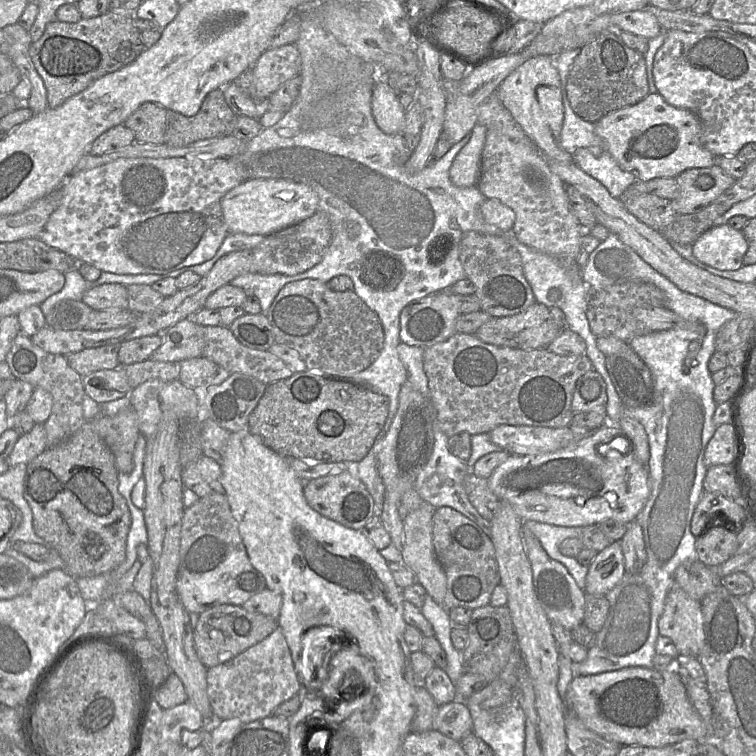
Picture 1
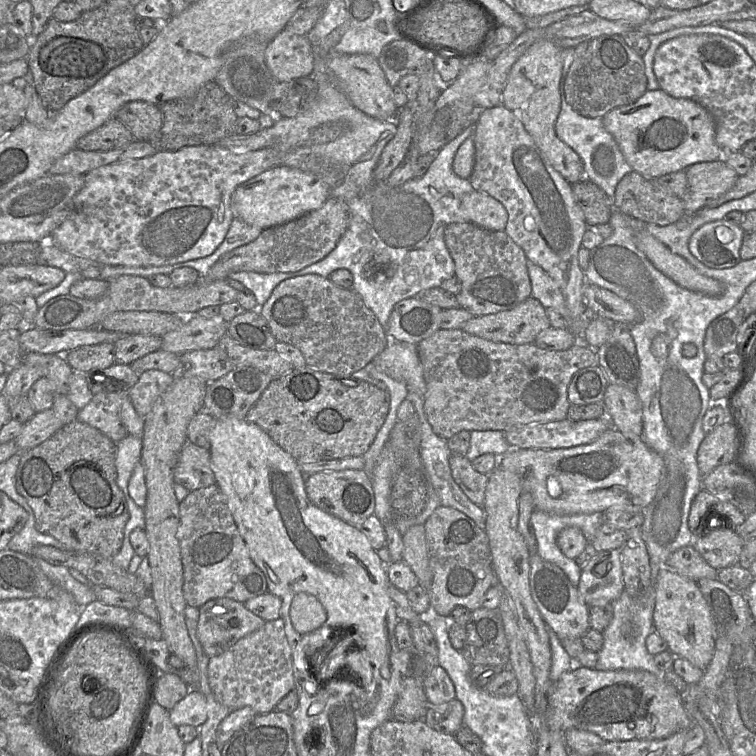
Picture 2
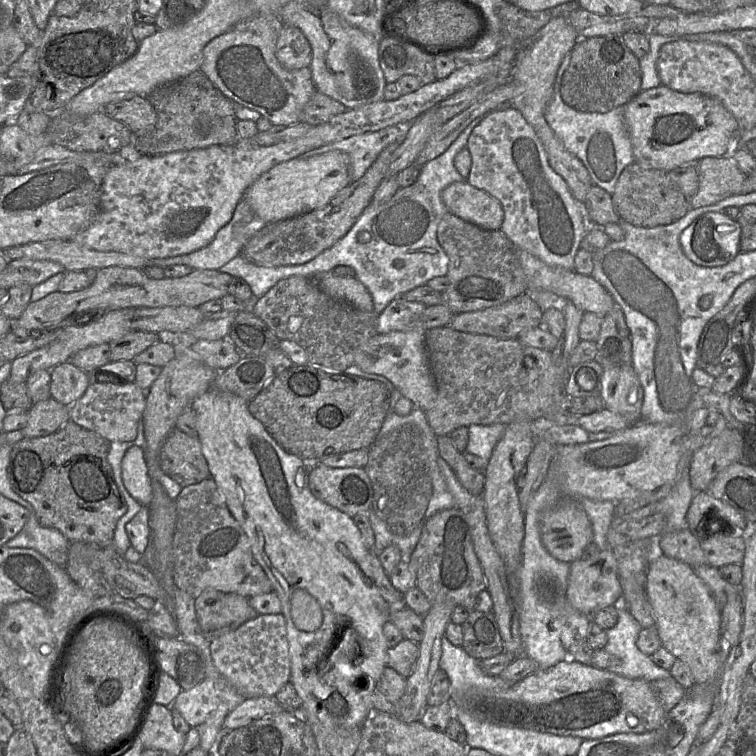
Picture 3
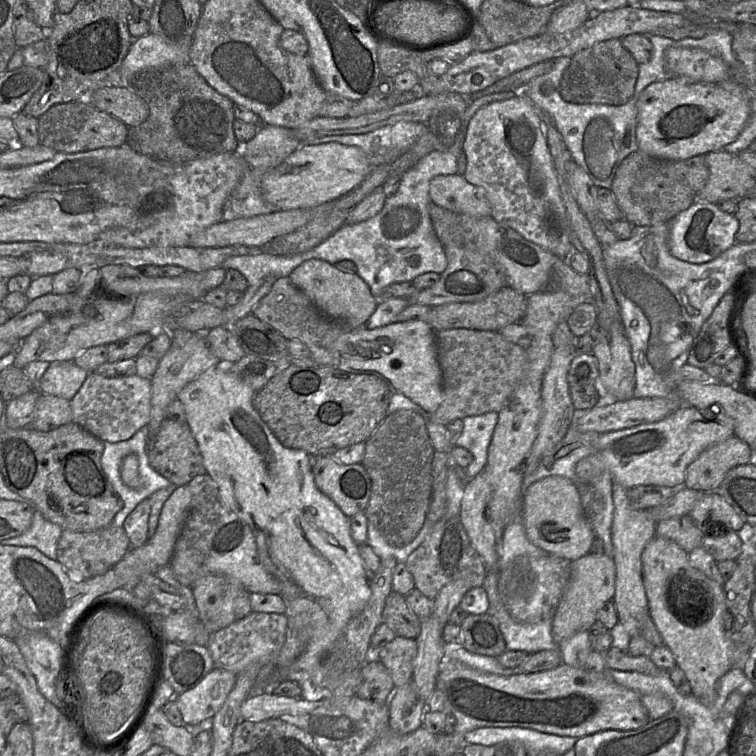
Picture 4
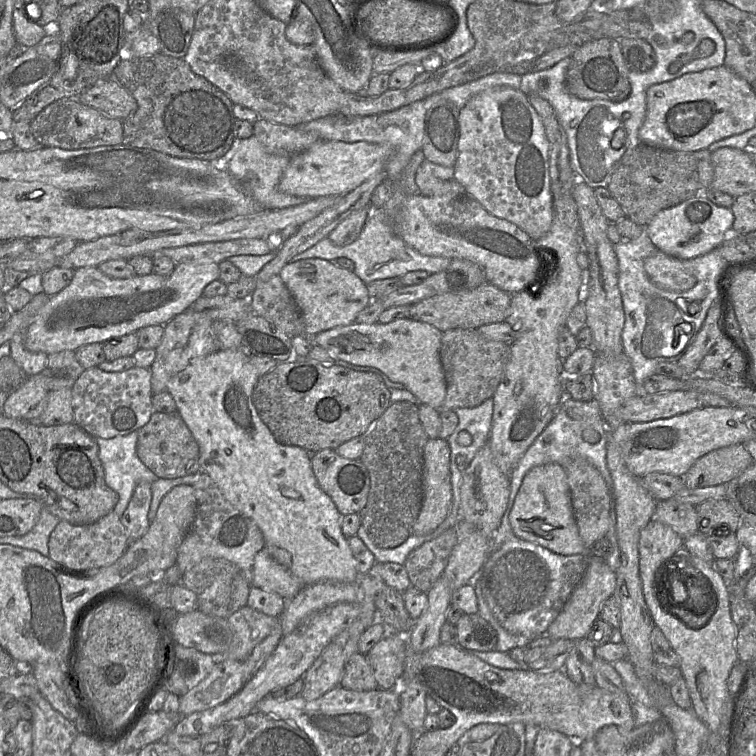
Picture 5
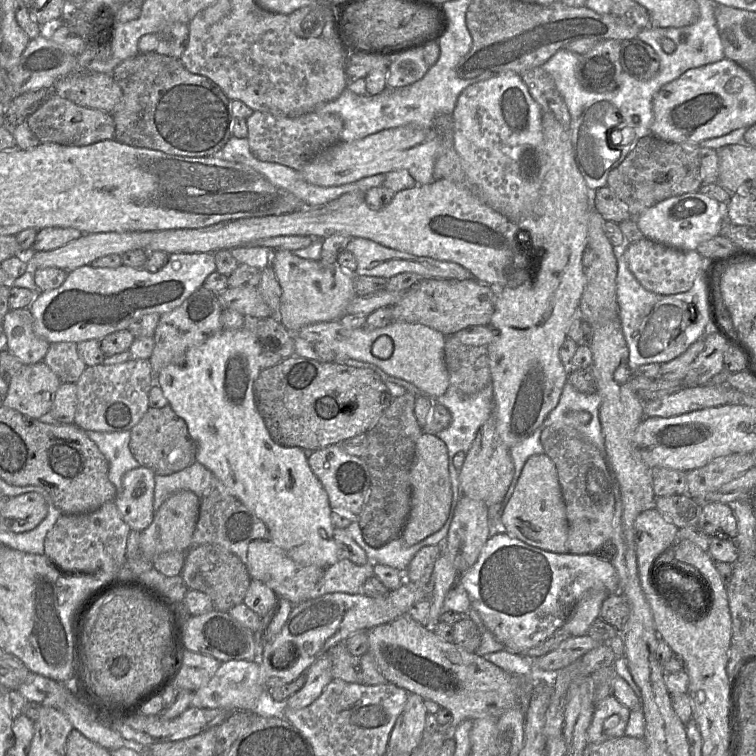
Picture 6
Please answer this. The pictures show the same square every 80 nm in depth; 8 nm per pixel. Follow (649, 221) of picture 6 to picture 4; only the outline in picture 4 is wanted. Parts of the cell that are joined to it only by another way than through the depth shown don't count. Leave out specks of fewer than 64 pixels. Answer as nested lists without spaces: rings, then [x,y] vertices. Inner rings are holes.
[[[694,202],[670,222],[668,239],[671,254],[685,262],[702,264],[710,262],[736,243],[739,222],[735,215],[721,211],[716,204]]]

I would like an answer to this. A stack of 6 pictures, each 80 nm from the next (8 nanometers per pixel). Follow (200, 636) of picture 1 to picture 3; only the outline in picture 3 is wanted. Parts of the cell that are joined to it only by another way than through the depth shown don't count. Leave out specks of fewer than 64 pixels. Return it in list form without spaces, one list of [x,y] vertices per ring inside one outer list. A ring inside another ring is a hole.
[[[214,589],[204,590],[195,598],[194,606],[198,624],[209,641],[259,615],[250,607],[248,598]]]

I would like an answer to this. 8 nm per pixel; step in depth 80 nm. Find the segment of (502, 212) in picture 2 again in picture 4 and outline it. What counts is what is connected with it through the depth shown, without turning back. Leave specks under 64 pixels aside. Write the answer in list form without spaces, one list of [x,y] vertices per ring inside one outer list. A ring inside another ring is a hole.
[[[440,175],[430,182],[432,203],[451,212],[472,217],[492,217],[492,207],[482,188],[468,183],[461,175]]]

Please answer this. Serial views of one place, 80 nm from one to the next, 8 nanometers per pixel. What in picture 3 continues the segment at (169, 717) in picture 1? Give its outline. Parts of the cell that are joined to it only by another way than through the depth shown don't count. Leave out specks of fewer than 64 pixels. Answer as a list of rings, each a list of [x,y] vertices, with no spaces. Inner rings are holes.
[[[204,678],[190,690],[182,690],[169,708],[177,710],[191,728],[198,728],[220,703],[214,680]]]

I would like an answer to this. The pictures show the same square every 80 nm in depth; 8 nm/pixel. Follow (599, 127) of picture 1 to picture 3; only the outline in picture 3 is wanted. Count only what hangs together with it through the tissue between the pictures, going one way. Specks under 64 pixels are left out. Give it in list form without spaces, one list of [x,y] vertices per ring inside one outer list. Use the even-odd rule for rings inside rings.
[[[660,85],[641,91],[624,107],[634,161],[645,169],[670,172],[691,161],[727,156],[737,150],[738,123],[715,98],[700,93],[681,93]]]

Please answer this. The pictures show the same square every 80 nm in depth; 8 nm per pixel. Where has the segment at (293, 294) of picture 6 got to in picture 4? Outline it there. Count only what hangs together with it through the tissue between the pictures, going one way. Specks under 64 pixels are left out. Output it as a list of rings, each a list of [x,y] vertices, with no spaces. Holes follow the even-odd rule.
[[[307,260],[297,266],[288,278],[322,315],[343,320],[353,328],[365,327],[365,323],[376,309],[377,303],[368,285],[356,273],[342,272],[326,261]]]

